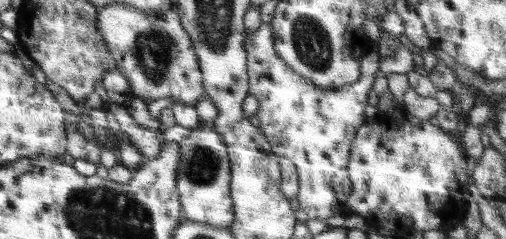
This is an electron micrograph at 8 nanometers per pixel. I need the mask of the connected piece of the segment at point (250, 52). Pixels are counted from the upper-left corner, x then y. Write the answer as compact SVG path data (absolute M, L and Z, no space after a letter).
M262 22L257 30L250 30L247 34L245 50L248 91L259 103L256 114L259 130L277 157L295 165L299 178L300 210L309 219L344 217L348 213L347 198L352 192L352 184L347 177L351 144L357 130L366 122L367 99L380 70L381 56L377 43L361 59L361 76L357 82L329 90L313 84L277 56L270 23Z

